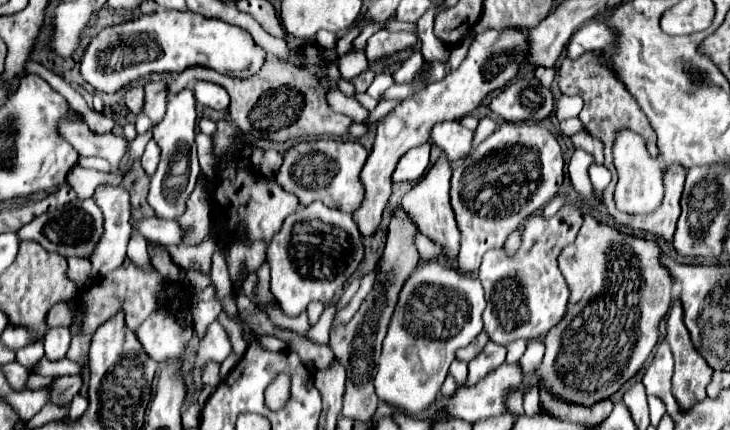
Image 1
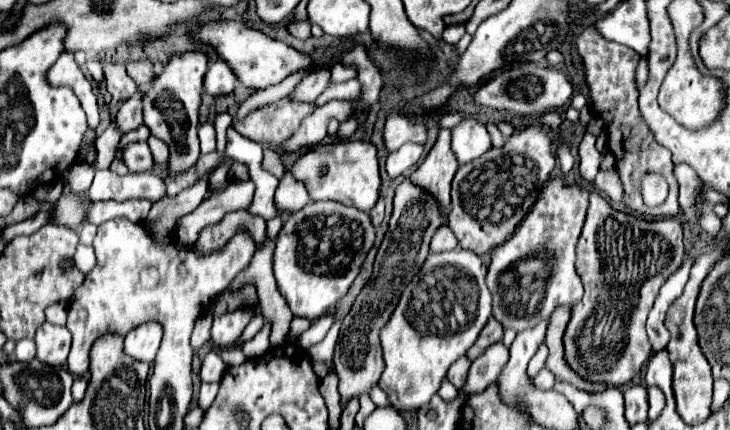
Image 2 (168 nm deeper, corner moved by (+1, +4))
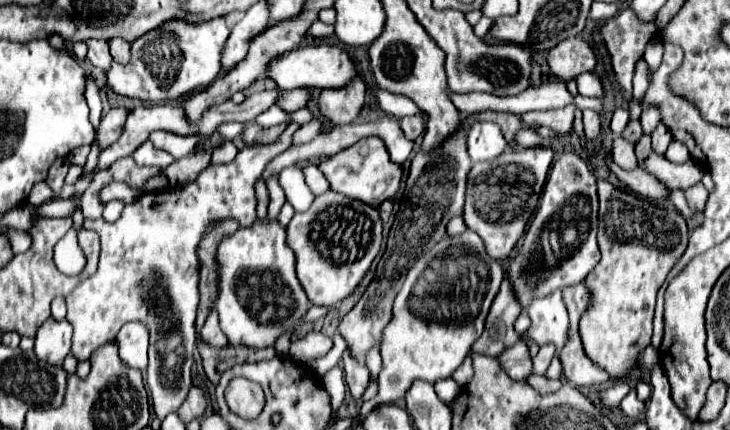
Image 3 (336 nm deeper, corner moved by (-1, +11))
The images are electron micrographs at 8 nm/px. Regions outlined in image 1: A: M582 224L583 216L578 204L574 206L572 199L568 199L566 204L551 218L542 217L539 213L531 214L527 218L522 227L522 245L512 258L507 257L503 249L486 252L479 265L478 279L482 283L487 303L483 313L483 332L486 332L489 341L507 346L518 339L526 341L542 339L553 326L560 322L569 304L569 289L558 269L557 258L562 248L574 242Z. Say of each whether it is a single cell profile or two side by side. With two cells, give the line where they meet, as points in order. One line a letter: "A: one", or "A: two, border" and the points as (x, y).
A: one

